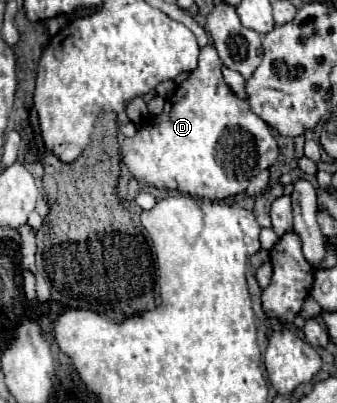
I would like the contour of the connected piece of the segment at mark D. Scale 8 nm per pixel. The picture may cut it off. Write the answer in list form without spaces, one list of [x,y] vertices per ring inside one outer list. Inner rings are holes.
[[[205,45],[199,53],[199,65],[189,73],[189,77],[175,89],[175,93],[167,99],[165,109],[159,117],[143,123],[135,137],[125,139],[121,143],[123,163],[129,167],[133,177],[151,185],[159,191],[177,191],[193,197],[205,197],[211,201],[235,197],[243,193],[249,181],[259,175],[259,171],[271,167],[279,155],[279,147],[275,137],[269,131],[269,125],[253,113],[247,101],[235,97],[227,83],[223,81],[221,61],[213,45]]]

